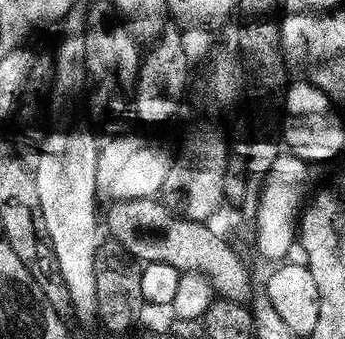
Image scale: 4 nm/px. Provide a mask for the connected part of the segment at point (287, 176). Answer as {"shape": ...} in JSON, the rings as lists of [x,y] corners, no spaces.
{"shape":[[[280,154],[276,163],[272,165],[272,169],[263,180],[263,192],[260,195],[260,207],[257,209],[257,215],[253,222],[255,228],[255,243],[259,246],[259,251],[267,259],[286,260],[289,253],[289,247],[297,239],[297,220],[301,214],[301,208],[305,203],[305,195],[303,199],[303,186],[311,179],[311,171],[306,162],[296,159],[294,154]]]}

